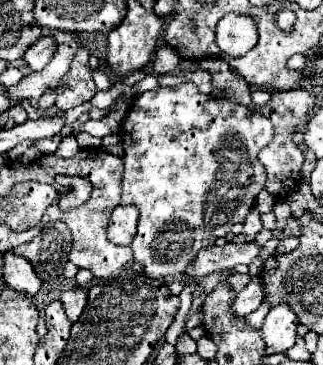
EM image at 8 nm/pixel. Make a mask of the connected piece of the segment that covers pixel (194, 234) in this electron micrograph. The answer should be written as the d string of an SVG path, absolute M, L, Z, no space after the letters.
M183 82L175 88L157 88L139 94L123 122L123 130L127 132L121 132L125 146L121 204L133 204L141 212L137 236L131 244L135 260L145 266L149 278L181 278L199 248L207 248L217 238L227 236L231 226L243 222L253 208L267 178L257 154L273 140L273 124L261 112L201 94L193 82Z

